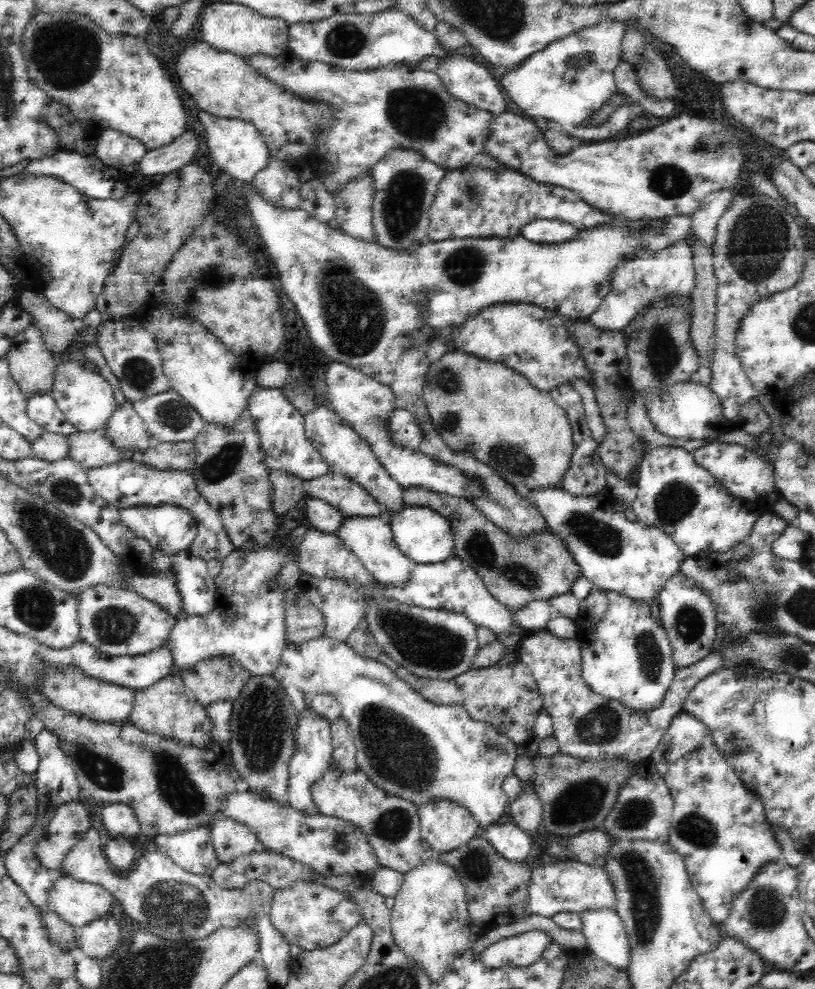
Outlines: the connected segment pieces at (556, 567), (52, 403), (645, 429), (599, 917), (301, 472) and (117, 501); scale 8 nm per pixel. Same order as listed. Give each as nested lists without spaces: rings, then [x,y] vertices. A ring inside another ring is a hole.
[[[408,486],[403,494],[404,503],[407,507],[428,507],[438,512],[441,516],[448,518],[448,521],[452,524],[454,543],[456,543],[452,558],[461,559],[472,569],[476,569],[476,573],[484,582],[486,590],[500,604],[508,607],[508,610],[512,613],[520,610],[523,606],[526,606],[526,603],[533,600],[548,601],[559,594],[566,594],[566,592],[571,590],[572,582],[582,576],[580,566],[574,563],[570,551],[566,549],[566,545],[548,529],[540,532],[540,534],[534,534],[530,538],[513,540],[490,522],[488,518],[484,517],[484,514],[480,513],[480,510],[476,509],[468,499],[434,493],[428,489],[421,489],[420,486]]]
[[[50,391],[30,397],[27,400],[27,413],[30,420],[42,427],[44,433],[50,432],[66,436],[76,433],[76,427],[66,420]]]
[[[634,402],[627,406],[626,421],[633,433],[645,440],[648,450],[659,446],[682,447],[688,452],[708,444],[708,440],[686,440],[685,438],[670,438],[656,430],[654,423],[650,420],[645,405],[642,402]]]
[[[612,909],[581,913],[587,947],[600,960],[625,969],[630,962],[630,949],[625,924]]]
[[[256,383],[247,400],[247,411],[254,421],[263,450],[262,457],[268,469],[282,470],[302,480],[318,478],[329,472],[328,463],[306,437],[303,421],[298,419],[296,409],[290,405],[280,389],[264,388]]]
[[[125,458],[114,464],[89,469],[87,477],[96,495],[116,509],[152,506],[176,506],[187,509],[193,515],[197,525],[196,540],[188,550],[191,556],[200,558],[206,563],[212,559],[223,562],[233,551],[219,512],[212,509],[207,500],[199,494],[191,470],[158,470],[139,459]]]

